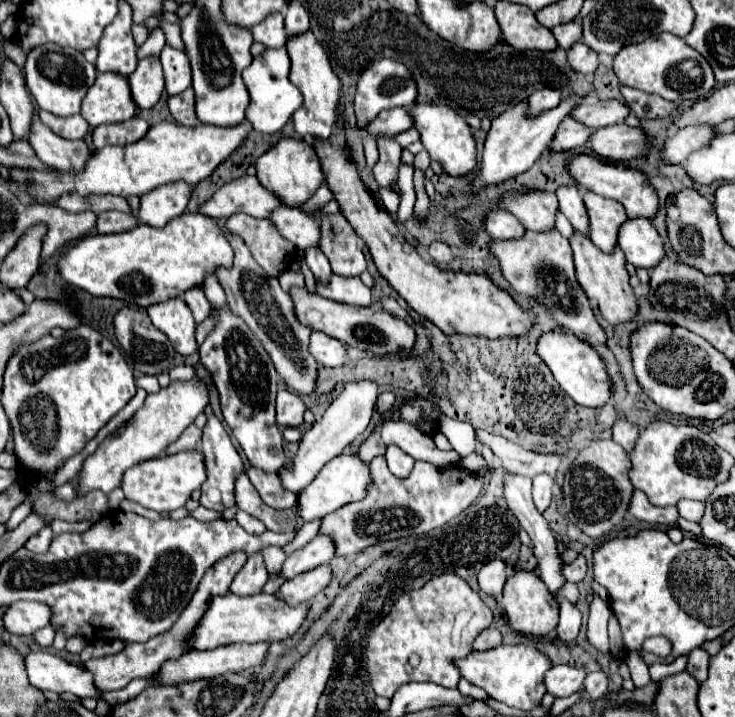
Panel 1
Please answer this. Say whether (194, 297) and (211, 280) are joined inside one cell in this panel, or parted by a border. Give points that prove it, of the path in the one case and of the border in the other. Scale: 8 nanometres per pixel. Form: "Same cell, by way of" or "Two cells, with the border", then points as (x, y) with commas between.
Two cells, with the border (201, 287), (201, 289), (204, 291), (204, 294), (206, 295), (206, 298), (210, 301), (211, 307)

